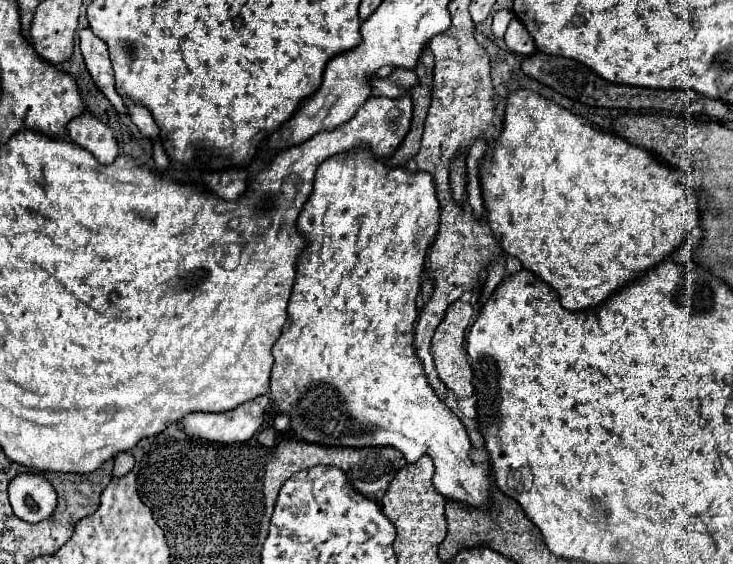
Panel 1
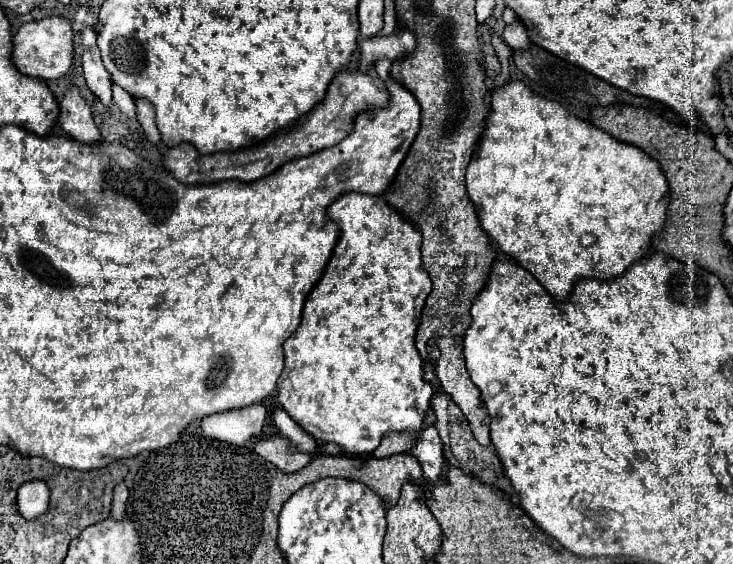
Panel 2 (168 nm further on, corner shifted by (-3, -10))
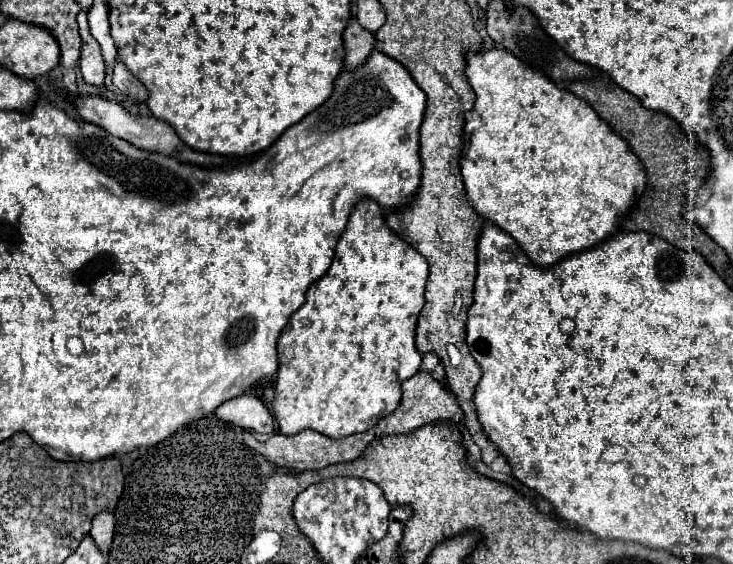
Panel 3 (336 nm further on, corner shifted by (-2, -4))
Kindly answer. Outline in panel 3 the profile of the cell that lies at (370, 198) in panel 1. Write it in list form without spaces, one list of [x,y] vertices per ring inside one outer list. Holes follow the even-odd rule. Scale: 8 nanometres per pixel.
[[[375,202],[357,204],[353,214],[349,216],[345,232],[339,238],[331,268],[327,270],[327,274],[321,280],[317,280],[307,290],[307,302],[289,318],[289,326],[281,332],[281,336],[277,340],[279,370],[277,370],[277,380],[275,380],[275,388],[273,388],[275,390],[273,410],[275,410],[281,434],[291,436],[291,434],[299,434],[303,430],[313,430],[313,432],[319,432],[319,434],[323,434],[327,438],[345,438],[345,436],[369,430],[379,418],[391,414],[399,406],[401,382],[411,378],[421,366],[421,354],[415,348],[415,326],[417,326],[419,312],[423,310],[423,304],[425,304],[425,296],[423,294],[425,294],[427,276],[429,276],[429,266],[427,266],[425,258],[415,248],[411,248],[407,242],[401,242],[401,238],[397,234],[393,234],[393,230],[387,228],[387,224],[385,224],[385,220],[381,216],[381,208]]]

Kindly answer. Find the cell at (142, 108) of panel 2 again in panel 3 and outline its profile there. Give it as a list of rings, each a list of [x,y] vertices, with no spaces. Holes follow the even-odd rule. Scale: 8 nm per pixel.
[[[119,56],[115,58],[113,84],[115,84],[121,92],[129,94],[131,98],[135,98],[135,100],[139,100],[139,102],[145,102],[145,100],[147,100],[147,88],[127,70],[127,66],[123,64],[123,60],[121,60]]]

